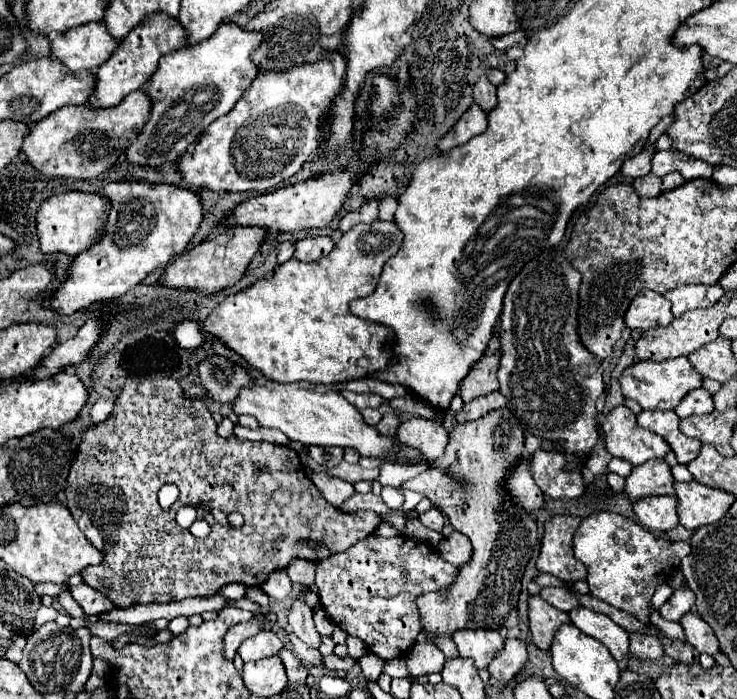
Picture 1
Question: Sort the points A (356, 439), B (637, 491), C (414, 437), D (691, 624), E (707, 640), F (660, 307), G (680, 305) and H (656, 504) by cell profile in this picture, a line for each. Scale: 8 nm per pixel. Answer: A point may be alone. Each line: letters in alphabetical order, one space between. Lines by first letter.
A
B
C
D E
F
G
H

